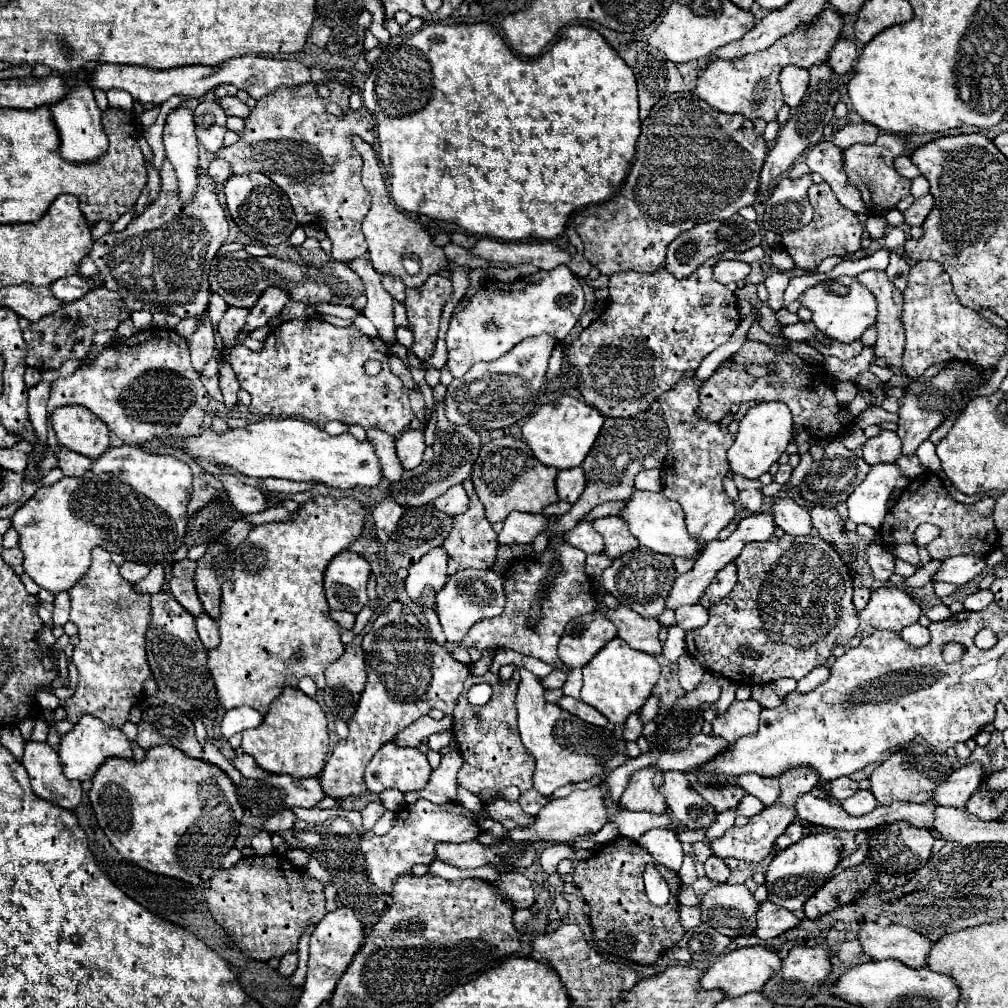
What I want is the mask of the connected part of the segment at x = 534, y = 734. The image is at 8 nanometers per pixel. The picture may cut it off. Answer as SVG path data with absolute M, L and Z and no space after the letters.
M518 667L518 671L520 671L520 683L518 683L518 693L516 693L518 729L520 729L524 747L532 753L536 761L536 769L532 775L534 787L542 795L552 795L552 791L556 791L562 785L578 783L578 781L584 781L586 777L600 775L604 769L602 767L604 761L608 761L612 755L618 753L620 739L616 739L614 733L610 735L602 729L586 725L584 721L576 719L572 713L560 709L558 705L548 703L544 699L546 687L542 685L542 679L526 671L524 667Z

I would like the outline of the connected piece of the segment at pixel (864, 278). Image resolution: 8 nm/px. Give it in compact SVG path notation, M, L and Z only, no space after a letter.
M868 269L858 275L858 279L872 289L878 301L878 341L874 347L874 361L884 359L886 367L894 371L894 375L906 375L902 367L902 343L904 329L900 325L900 307L902 293L892 285L886 271Z

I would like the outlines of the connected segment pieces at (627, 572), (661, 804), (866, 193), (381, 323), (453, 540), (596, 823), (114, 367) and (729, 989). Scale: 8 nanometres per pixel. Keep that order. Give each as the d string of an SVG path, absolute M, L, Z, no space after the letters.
M640 545L630 553L620 555L618 559L612 559L612 565L602 573L604 589L610 595L614 595L622 605L630 607L642 617L658 617L664 611L664 601L674 585L674 579L676 579L676 571L674 571L672 557L654 553L644 545Z
M646 767L630 775L630 783L620 797L620 805L628 811L652 811L656 815L666 813L666 801L658 787L664 783L662 769Z
M882 133L872 145L852 145L850 149L844 151L844 169L846 169L848 181L860 189L868 211L882 213L884 209L894 207L904 195L908 195L910 181L900 177L894 171L894 159L904 153L904 147L906 147L904 139L890 133Z
M360 255L348 263L352 271L364 281L366 285L366 297L368 305L364 309L364 317L368 317L376 329L380 331L380 337L386 343L396 343L396 325L394 325L394 315L392 315L392 295L386 293L386 289L380 283L380 275L374 271L370 259L366 255Z
M468 481L462 483L466 491L470 493L470 509L462 515L454 517L454 527L448 539L444 541L444 549L448 553L448 575L454 575L462 569L492 569L496 563L496 549L498 549L498 535L492 529L492 523L484 517L484 507L480 505L480 499L474 495L474 487Z
M594 785L584 791L572 791L568 797L554 799L546 805L536 821L528 829L512 829L508 837L512 841L546 841L546 843L570 843L588 835L598 833L610 821L610 813L606 811L606 791L600 785Z
M146 329L110 345L92 365L82 365L70 377L52 383L48 415L64 405L84 405L104 419L120 441L146 445L154 439L198 437L208 403L210 395L192 367L186 339L172 329Z
M744 947L744 949L736 949L730 951L728 955L720 957L714 965L710 965L702 979L700 979L700 987L702 989L720 989L726 997L742 997L746 993L754 993L760 991L764 987L764 983L768 981L768 977L772 977L772 973L776 969L780 969L782 959L776 951L766 949L766 947Z

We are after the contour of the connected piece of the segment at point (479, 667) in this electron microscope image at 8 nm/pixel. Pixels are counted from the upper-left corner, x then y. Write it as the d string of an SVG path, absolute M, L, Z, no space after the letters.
M492 649L484 651L484 653L482 653L482 659L470 665L470 673L478 673L478 675L480 675L480 673L488 671L488 669L490 669L490 665L492 665L492 659L494 659L494 653L496 653L496 651L492 651Z

